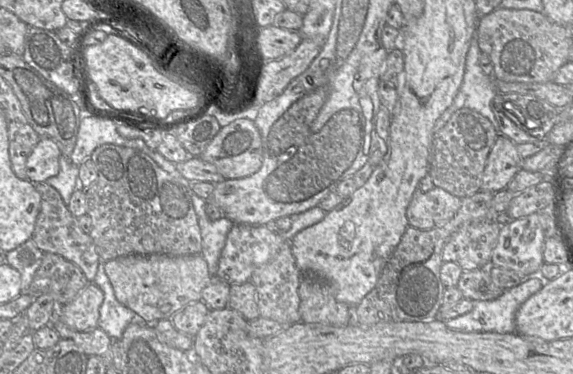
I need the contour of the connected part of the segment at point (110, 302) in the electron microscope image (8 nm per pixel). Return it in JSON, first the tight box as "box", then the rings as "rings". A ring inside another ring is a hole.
{"box":[94,258,146,339],"rings":[[[100,258],[100,264],[94,281],[104,294],[103,303],[100,306],[98,327],[104,330],[111,339],[122,338],[122,335],[131,323],[144,325],[146,322],[135,312],[121,304],[115,294],[108,276],[104,270],[104,262]]]}

